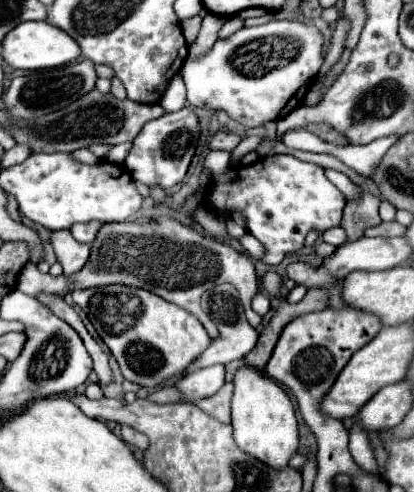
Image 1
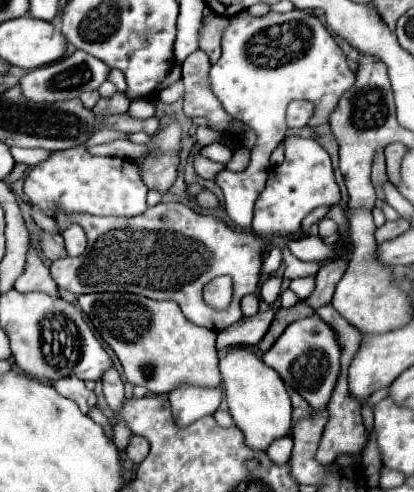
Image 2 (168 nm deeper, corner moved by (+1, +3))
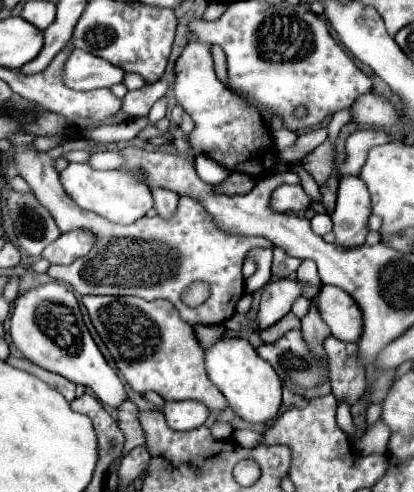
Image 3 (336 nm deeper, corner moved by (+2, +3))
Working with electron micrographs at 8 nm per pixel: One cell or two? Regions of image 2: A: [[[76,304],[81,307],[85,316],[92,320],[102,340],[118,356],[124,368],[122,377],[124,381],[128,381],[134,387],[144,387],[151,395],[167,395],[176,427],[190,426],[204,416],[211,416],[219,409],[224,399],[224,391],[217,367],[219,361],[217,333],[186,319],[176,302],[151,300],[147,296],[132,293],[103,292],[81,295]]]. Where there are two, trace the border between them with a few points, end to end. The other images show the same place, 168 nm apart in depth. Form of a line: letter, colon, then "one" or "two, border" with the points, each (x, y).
A: two, border (221, 387), (183, 384), (180, 387), (174, 388), (167, 395)

